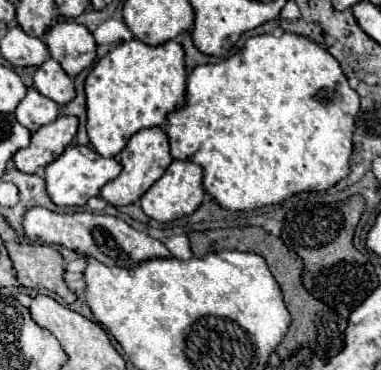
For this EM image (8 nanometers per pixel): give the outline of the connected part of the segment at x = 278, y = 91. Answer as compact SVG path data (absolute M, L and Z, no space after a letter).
M283 32L283 34L261 34L253 36L245 42L245 46L229 56L227 60L221 60L217 64L203 64L195 66L193 72L187 78L187 104L181 110L175 110L167 116L165 132L171 142L171 156L175 160L191 160L199 166L203 166L203 188L209 192L223 208L227 210L253 210L259 206L277 204L293 194L299 192L313 192L313 190L327 190L335 186L341 178L349 174L349 156L353 150L353 132L355 132L355 114L359 112L359 94L349 86L339 62L315 40Z

